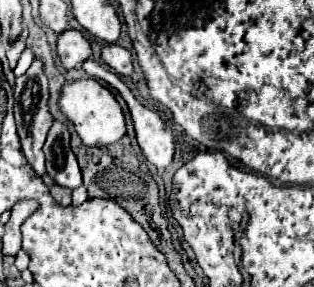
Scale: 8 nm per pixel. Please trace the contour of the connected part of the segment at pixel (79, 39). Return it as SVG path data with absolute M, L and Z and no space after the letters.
M70 29L58 37L58 55L64 69L74 69L92 57L92 47L80 31Z

